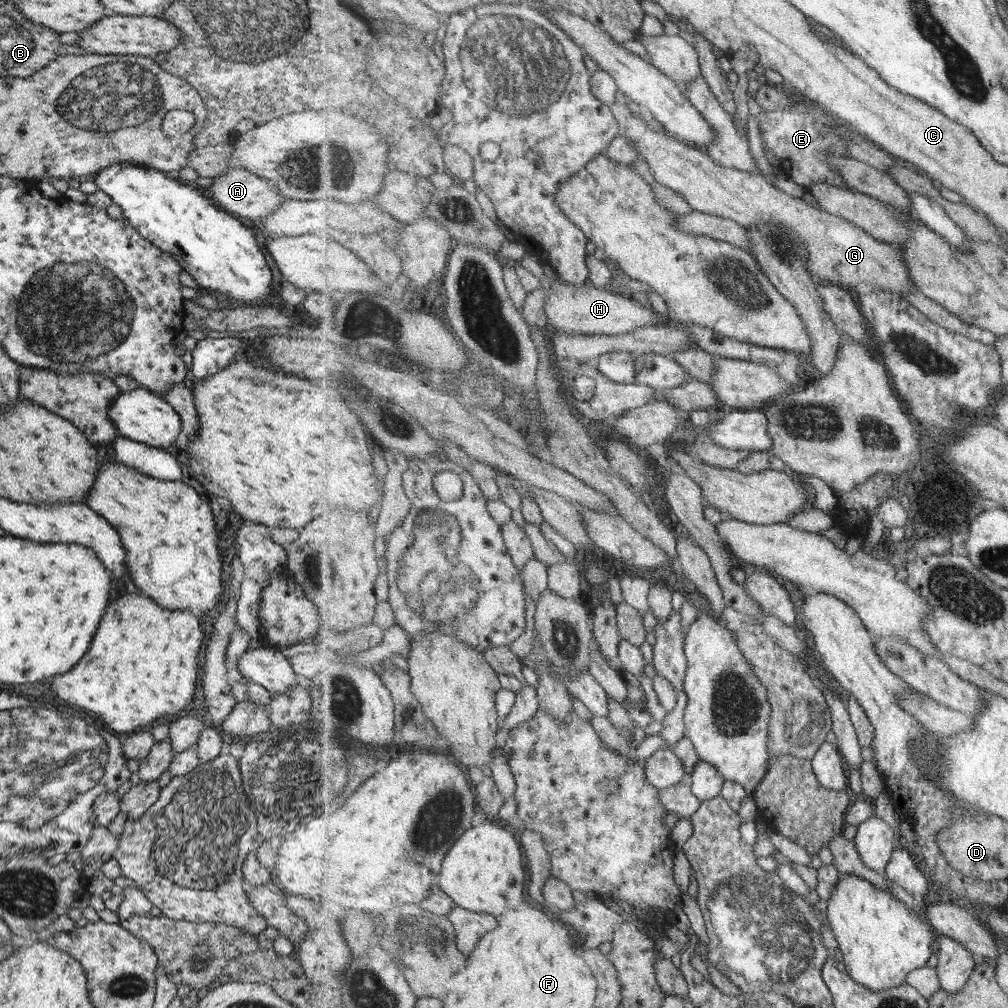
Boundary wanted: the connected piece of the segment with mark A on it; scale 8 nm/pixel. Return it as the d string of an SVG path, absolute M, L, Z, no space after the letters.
M229 168L223 174L213 178L213 185L208 187L209 196L212 202L224 212L253 221L260 220L275 210L282 201L288 200L281 198L281 194L276 191L273 183L260 176L255 176L252 172L245 169Z

